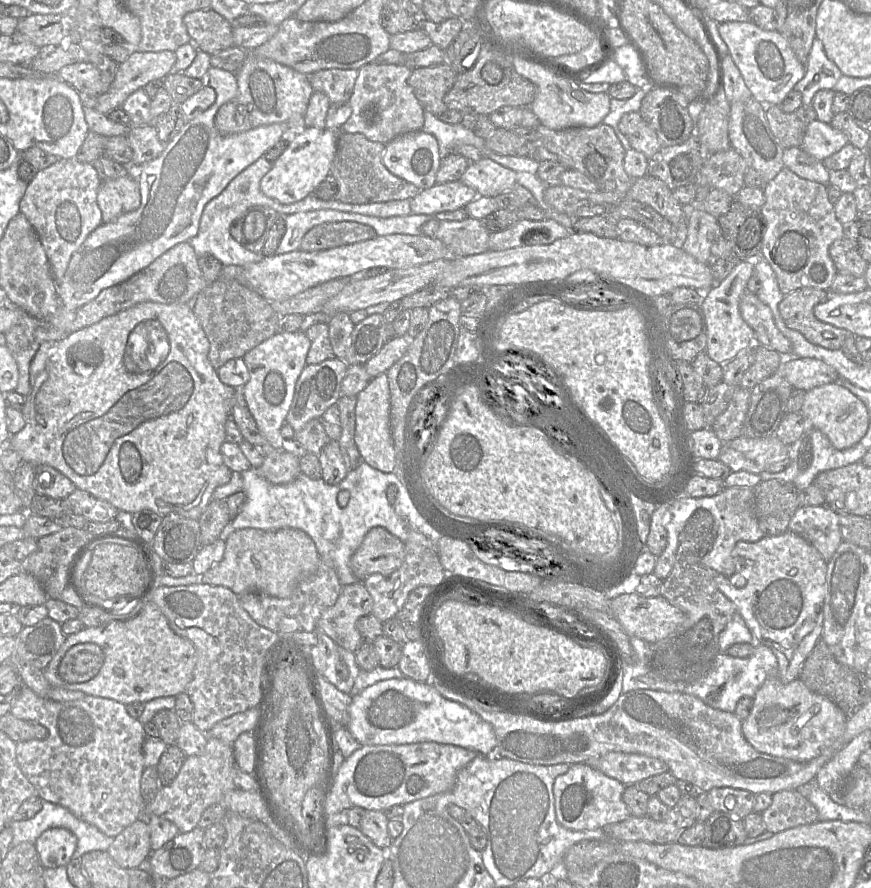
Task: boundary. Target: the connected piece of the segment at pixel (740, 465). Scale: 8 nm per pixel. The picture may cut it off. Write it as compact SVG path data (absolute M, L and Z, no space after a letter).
M775 435L766 438L740 436L723 442L718 459L727 465L731 472L747 471L760 474L767 465L789 456L789 446Z

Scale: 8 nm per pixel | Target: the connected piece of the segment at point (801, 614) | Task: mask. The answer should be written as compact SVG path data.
M787 530L776 535L767 536L756 542L738 541L733 550L733 557L740 557L744 567L751 567L751 575L744 587L737 588L723 574L715 574L718 589L736 606L737 613L742 617L750 630L754 642L769 647L778 661L778 676L783 683L797 678L808 655L821 639L823 628L823 603L827 561L817 549L800 535Z

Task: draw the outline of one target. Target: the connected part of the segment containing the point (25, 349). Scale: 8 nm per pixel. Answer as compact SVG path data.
M25 311L5 334L6 345L18 367L15 391L24 397L29 393L30 364L41 343L63 338L66 333L45 318L35 318Z

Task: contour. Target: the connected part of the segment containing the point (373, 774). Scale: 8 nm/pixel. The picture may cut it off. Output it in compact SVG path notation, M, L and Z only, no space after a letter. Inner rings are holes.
M436 742L412 744L368 745L362 746L345 758L326 799L328 816L359 806L365 810L383 811L393 805L404 805L419 799L447 792L453 788L459 771L479 755L477 751Z

